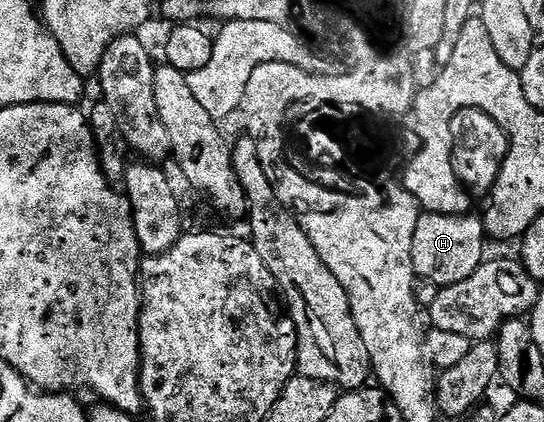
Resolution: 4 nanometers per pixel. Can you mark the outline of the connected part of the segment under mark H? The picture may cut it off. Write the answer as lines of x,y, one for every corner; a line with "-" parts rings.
472,213
467,215
421,214
418,225
414,229
414,245
412,246
412,260
419,278
429,279
438,288
449,287
458,281
466,281
466,277
470,277
470,273
474,273
480,268
481,263
486,259
486,254
484,255
486,232
483,218
475,219
474,215

